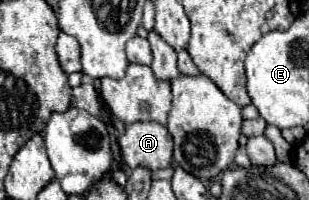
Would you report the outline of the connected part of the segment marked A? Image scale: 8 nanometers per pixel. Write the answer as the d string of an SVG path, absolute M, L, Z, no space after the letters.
M155 121L131 123L119 137L123 161L135 169L139 165L153 171L169 167L173 159L173 137L167 127Z

